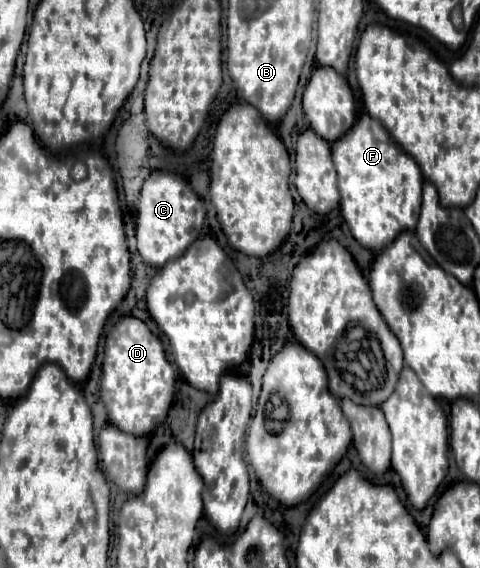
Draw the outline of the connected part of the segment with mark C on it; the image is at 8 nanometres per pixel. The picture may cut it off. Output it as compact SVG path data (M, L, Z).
M153 170L145 178L141 186L135 226L137 250L145 264L163 268L167 262L175 260L195 238L199 238L203 222L205 222L203 200L193 192L191 184L183 176L165 170Z

